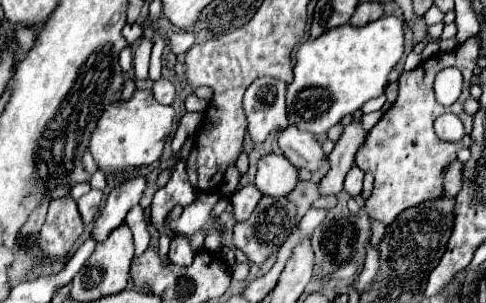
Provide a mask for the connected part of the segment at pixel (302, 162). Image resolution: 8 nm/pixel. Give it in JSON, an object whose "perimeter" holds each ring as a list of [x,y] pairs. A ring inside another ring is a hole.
{"perimeter":[[[295,126],[281,130],[279,148],[297,168],[307,168],[311,172],[319,170],[321,160],[325,156],[321,144],[313,138],[313,134],[301,132]]]}

